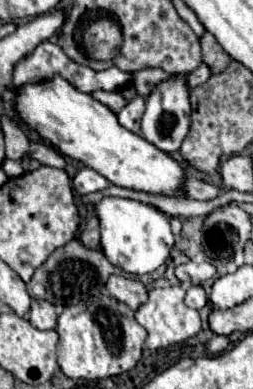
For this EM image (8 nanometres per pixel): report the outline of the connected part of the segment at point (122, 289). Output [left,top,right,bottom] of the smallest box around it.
[107,275,147,311]

